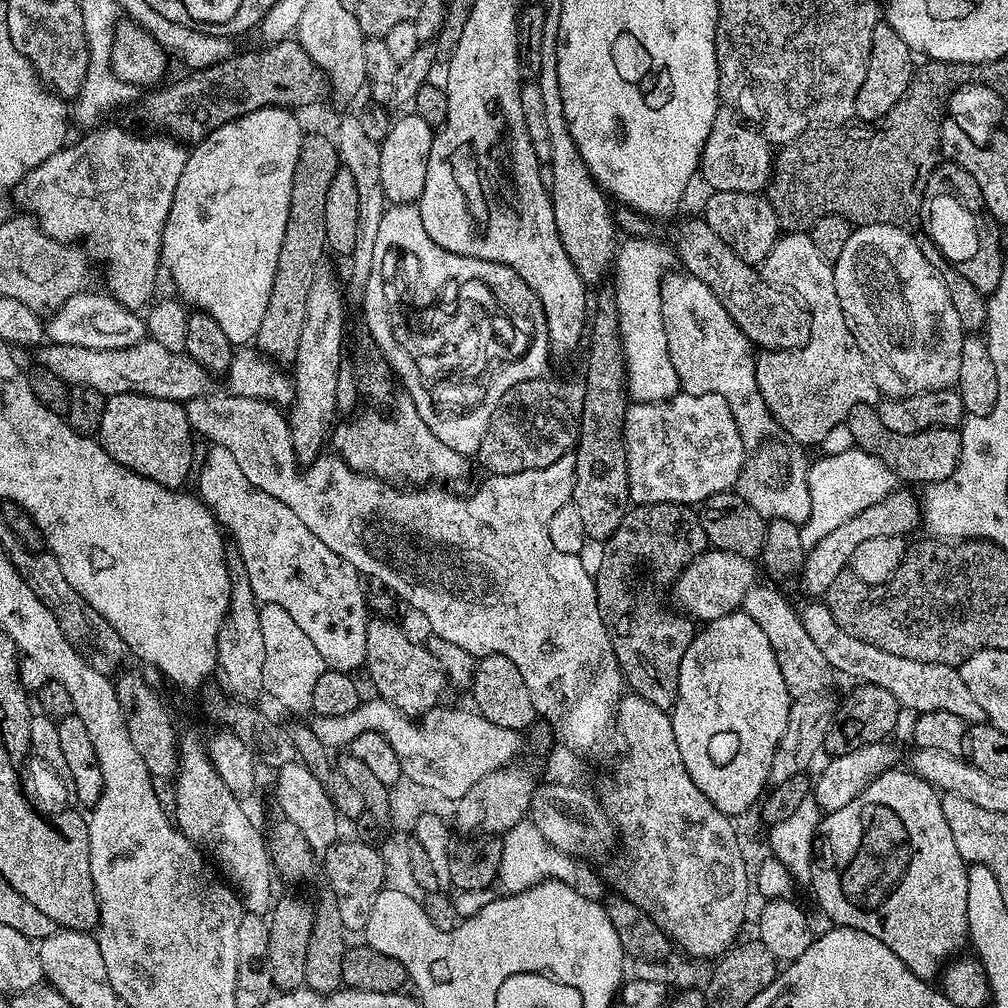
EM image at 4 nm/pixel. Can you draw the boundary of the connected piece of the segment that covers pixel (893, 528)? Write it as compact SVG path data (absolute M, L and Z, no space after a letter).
M903 490L891 492L889 496L882 498L882 502L874 502L874 506L866 506L866 510L854 514L850 522L842 522L838 530L826 534L822 542L807 549L804 566L799 569L798 577L800 576L801 582L804 583L805 590L812 595L809 597L823 597L830 590L834 578L838 578L838 574L846 571L854 550L861 542L866 542L869 538L907 537L908 532L914 531L916 527L919 529L921 524L922 504L917 493L915 496L914 493L903 492Z

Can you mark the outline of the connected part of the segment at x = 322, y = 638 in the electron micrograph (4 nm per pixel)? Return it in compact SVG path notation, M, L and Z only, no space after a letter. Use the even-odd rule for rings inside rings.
M211 445L205 451L202 466L195 473L195 491L199 499L207 504L212 515L221 525L236 538L238 555L244 561L244 572L250 578L257 601L260 604L282 606L302 631L314 642L318 654L322 654L325 669L333 672L355 673L355 668L363 669L366 658L366 626L370 619L368 608L364 605L364 592L360 589L361 577L355 568L351 568L342 557L334 554L322 538L306 530L306 526L283 502L278 498L270 498L270 494L257 492L250 482L246 482L246 474L242 474L238 462L230 455L230 450L222 450L222 446Z

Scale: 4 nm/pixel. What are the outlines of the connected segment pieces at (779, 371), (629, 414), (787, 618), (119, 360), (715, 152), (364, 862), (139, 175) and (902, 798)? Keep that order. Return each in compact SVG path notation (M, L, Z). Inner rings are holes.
M807 231L790 232L781 235L759 265L760 279L768 284L777 284L791 290L801 304L808 309L812 320L810 338L800 348L787 350L764 350L756 356L756 381L758 390L772 411L772 416L784 427L786 434L805 446L819 446L829 430L847 421L850 410L859 404L875 405L881 399L880 387L874 382L872 364L858 346L846 318L842 314L842 302L838 302L838 290L834 286L833 261L827 260L814 246Z
M680 390L668 400L654 401L652 403L629 403L628 411L624 414L624 445L626 446L626 458L628 459L630 494L636 504L686 504L699 506L703 504L706 498L710 498L716 492L735 489L738 478L744 469L742 434L738 434L738 426L734 422L734 414L730 414L730 406L726 402L726 398L722 398L722 394L690 394Z
M764 582L757 583L746 594L742 608L766 633L766 638L778 658L778 670L782 670L782 682L786 682L789 696L803 698L829 691L834 670L826 662L822 650L818 650L818 645L810 639L810 634L806 634L806 626L802 626L799 611L795 607L792 609L791 602L778 589L767 588Z
M145 338L141 344L118 350L94 350L86 346L53 343L49 343L47 347L39 349L39 367L49 368L69 386L93 388L105 398L133 392L163 400L187 402L209 391L210 373L202 365L194 362L194 358L190 358L187 352L166 350L151 338Z
M727 106L717 108L714 126L710 126L710 134L704 143L698 169L699 175L704 175L705 182L709 184L709 189L760 194L767 189L773 171L774 148L763 131L745 122L736 109Z
M355 838L337 839L335 844L322 852L322 872L328 875L327 887L334 902L338 902L338 911L342 918L345 933L363 933L366 921L374 910L374 898L384 889L383 858L381 849L374 844L367 844Z
M97 126L91 130L85 131L80 141L69 143L60 149L58 154L54 154L39 164L34 170L30 170L24 175L23 180L16 185L14 189L14 200L21 204L23 211L31 216L40 229L47 236L60 240L63 244L83 245L87 254L93 261L101 260L104 263L104 280L107 291L115 298L118 303L128 308L131 312L139 313L147 309L153 303L152 295L156 292L156 271L159 273L162 268L160 259L160 247L162 246L162 230L166 226L166 218L170 214L170 206L174 202L174 190L178 186L178 178L182 178L182 170L186 170L189 149L183 143L177 142L173 137L167 134L152 134L156 136L139 136L136 132L127 132L124 128L104 128Z
M893 770L882 773L878 778L874 778L874 782L870 782L870 786L866 786L866 790L862 790L862 794L858 794L858 798L854 798L854 802L842 806L842 810L827 813L821 819L820 824L816 827L810 891L816 895L821 910L832 919L833 925L862 930L866 934L878 938L878 942L890 946L890 950L894 950L894 954L898 954L898 958L902 958L902 962L906 962L906 966L915 976L932 982L935 981L935 976L937 979L941 975L945 965L963 949L960 947L969 943L967 924L968 864L962 858L962 854L958 854L958 846L954 846L954 834L950 834L950 825L946 823L946 814L942 814L941 793L915 772L911 770L900 771Z

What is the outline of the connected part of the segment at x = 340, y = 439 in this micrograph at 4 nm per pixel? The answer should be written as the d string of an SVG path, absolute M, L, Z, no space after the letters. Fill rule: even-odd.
M397 395L392 410L392 416L383 416L380 410L368 410L372 412L353 415L344 418L340 425L337 423L330 432L331 447L336 447L333 448L335 455L356 472L366 472L381 480L403 482L408 486L460 480L467 474L468 460L460 453L463 451L459 447L446 446L446 442L438 438L426 422L422 422L422 414L418 414L409 396Z

